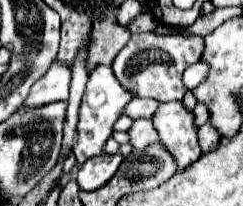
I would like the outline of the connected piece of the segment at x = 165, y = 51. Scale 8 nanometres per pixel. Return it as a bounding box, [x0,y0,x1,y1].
[112,32,202,102]

